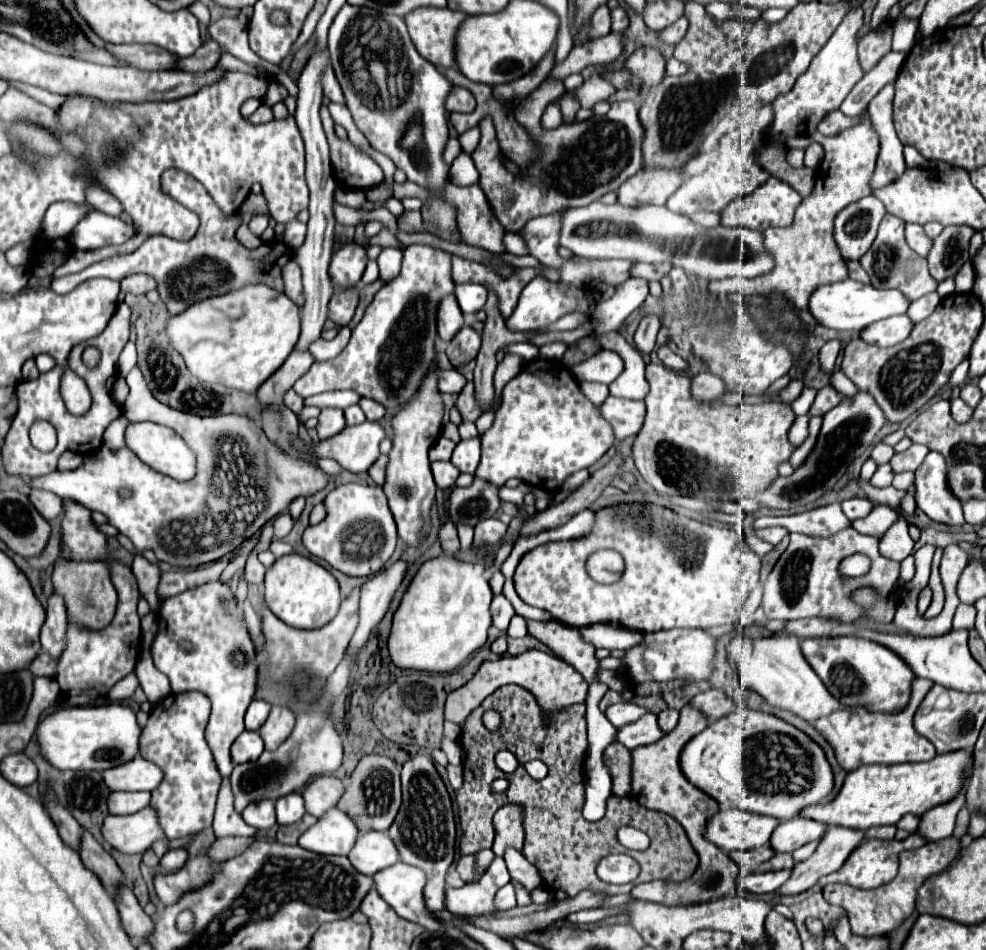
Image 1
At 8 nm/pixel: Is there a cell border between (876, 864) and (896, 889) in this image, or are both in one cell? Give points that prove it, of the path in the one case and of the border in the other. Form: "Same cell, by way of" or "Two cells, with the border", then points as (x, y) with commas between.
Two cells, with the border (862, 890), (874, 890), (891, 882), (895, 878), (896, 873), (898, 873), (899, 858), (903, 853)

